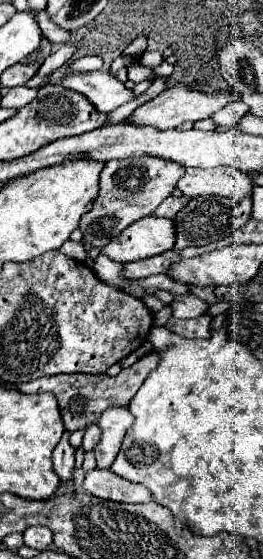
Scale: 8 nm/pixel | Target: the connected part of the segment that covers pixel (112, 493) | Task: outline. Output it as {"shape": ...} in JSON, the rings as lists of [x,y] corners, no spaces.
{"shape":[[[94,468],[86,472],[84,490],[96,498],[114,500],[114,502],[150,502],[152,500],[150,492],[144,486],[132,484],[116,476],[114,472],[110,472],[108,468]]]}

